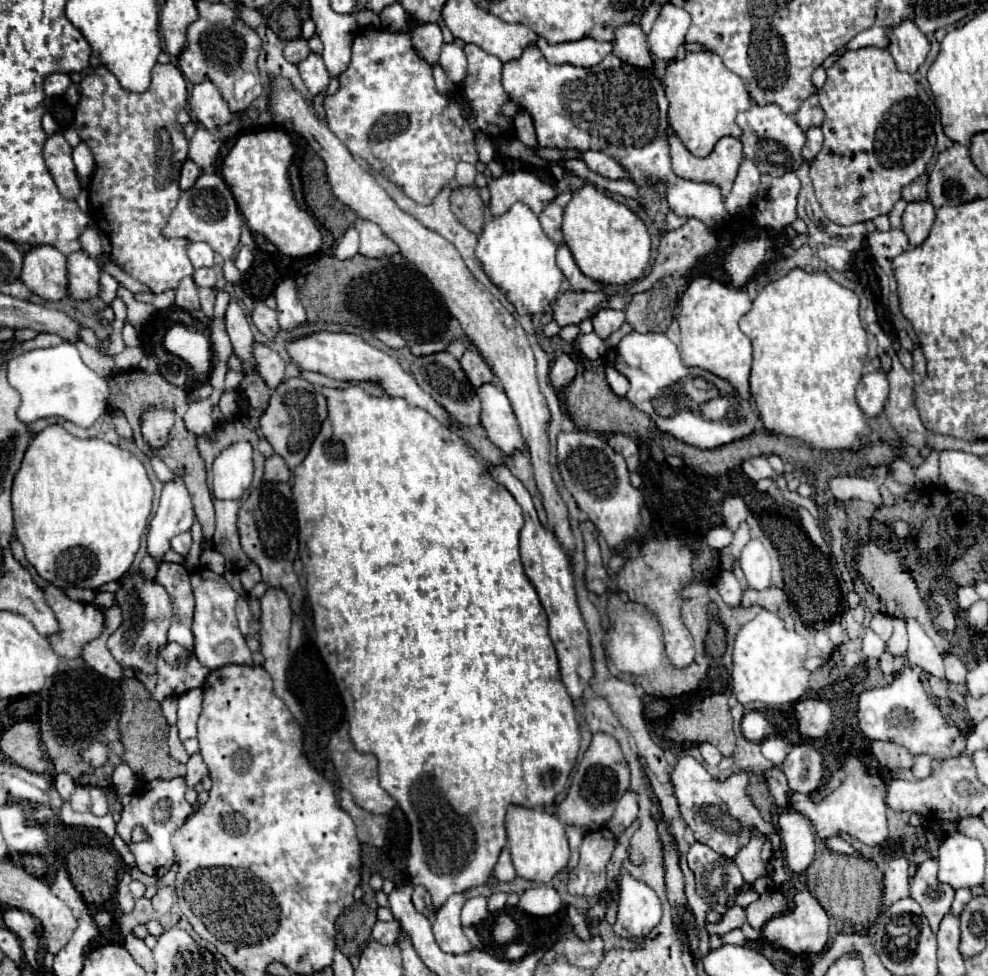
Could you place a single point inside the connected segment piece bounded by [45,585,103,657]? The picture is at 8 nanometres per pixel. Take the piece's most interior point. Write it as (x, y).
(80, 622)

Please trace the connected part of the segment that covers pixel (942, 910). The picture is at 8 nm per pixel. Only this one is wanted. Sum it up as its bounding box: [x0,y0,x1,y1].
[911,859,955,933]

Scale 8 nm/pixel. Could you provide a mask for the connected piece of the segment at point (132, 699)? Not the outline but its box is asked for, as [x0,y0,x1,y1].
[119,679,185,781]

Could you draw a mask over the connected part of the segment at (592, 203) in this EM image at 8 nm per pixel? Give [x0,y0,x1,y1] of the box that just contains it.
[563,185,651,285]

